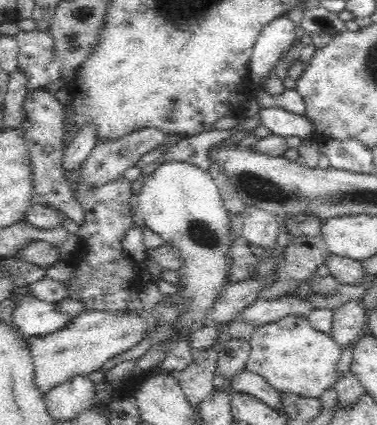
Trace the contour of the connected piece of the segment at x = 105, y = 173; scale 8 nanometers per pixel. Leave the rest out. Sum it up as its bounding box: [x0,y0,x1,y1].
[83,126,166,183]

